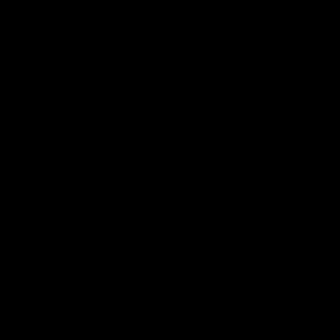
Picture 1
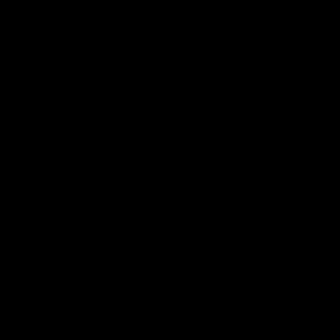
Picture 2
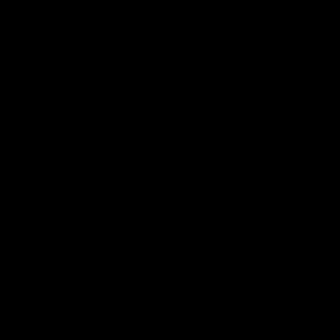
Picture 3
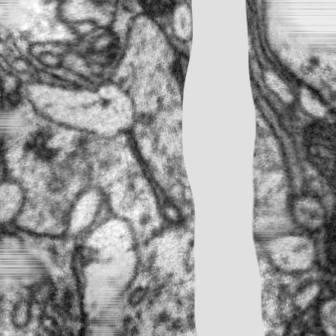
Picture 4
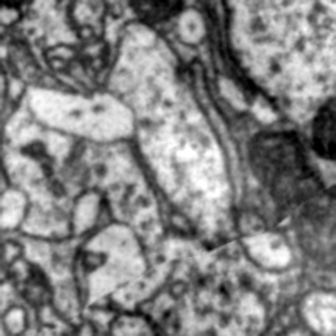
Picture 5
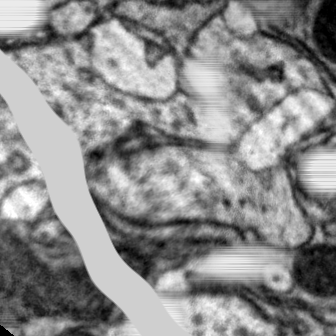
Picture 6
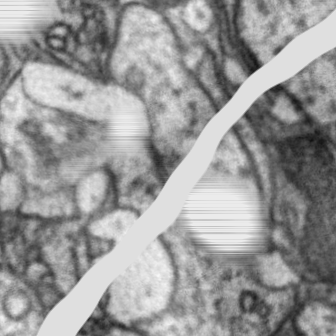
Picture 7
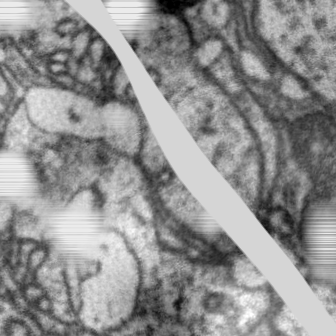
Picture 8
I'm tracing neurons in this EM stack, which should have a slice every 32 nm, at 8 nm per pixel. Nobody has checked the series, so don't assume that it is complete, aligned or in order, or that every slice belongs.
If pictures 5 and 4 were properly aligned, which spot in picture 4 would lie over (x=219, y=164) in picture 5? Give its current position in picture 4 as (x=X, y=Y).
(x=276, y=154)

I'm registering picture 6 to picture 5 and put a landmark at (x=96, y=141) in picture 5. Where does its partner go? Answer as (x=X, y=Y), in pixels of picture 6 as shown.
(x=251, y=124)

